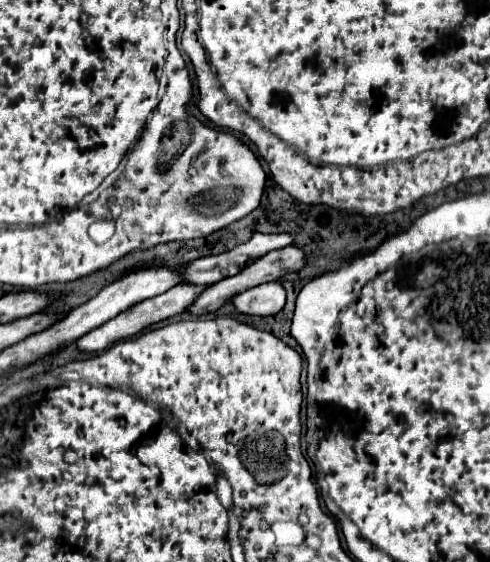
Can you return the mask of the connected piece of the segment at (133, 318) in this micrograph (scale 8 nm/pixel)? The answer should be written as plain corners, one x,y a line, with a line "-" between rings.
182,283
182,285
176,285
176,287
172,287
170,291
166,291
166,293
162,293
162,295
144,299
144,301
140,301
140,303
128,307
126,311
122,311
122,313
116,315
114,319
106,321
104,325
92,329
88,335
80,337
80,339
78,339
78,347
80,347
82,351
96,353
96,351
102,351
102,349
106,349
108,345
116,343
116,341
130,339
130,337
134,337
136,333
140,333
142,329
146,329
148,325
160,323
160,321
164,321
164,319
170,319
170,317
174,317
174,315
178,315
178,313
188,311
204,289
206,289
206,287
194,287
194,285
190,285
190,283

